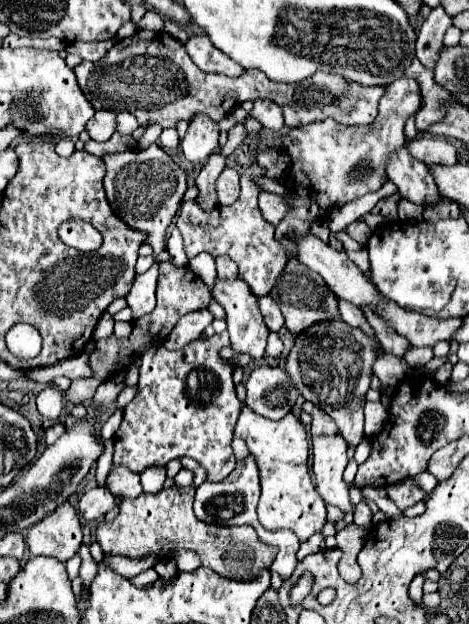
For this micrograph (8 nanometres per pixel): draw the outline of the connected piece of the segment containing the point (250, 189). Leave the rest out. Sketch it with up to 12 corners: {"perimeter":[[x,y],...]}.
{"perimeter":[[264,174],[240,176],[230,206],[182,204],[188,258],[228,254],[256,296],[272,290],[296,244],[278,240],[258,208]]}

